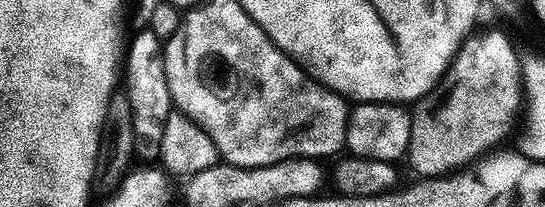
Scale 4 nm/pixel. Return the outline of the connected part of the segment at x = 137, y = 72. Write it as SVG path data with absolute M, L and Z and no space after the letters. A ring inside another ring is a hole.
M141 29L133 39L131 36L122 60L122 87L128 96L134 117L135 158L144 159L140 161L159 160L166 117L174 110L174 104L166 81L164 43L158 37L154 37L152 31Z

